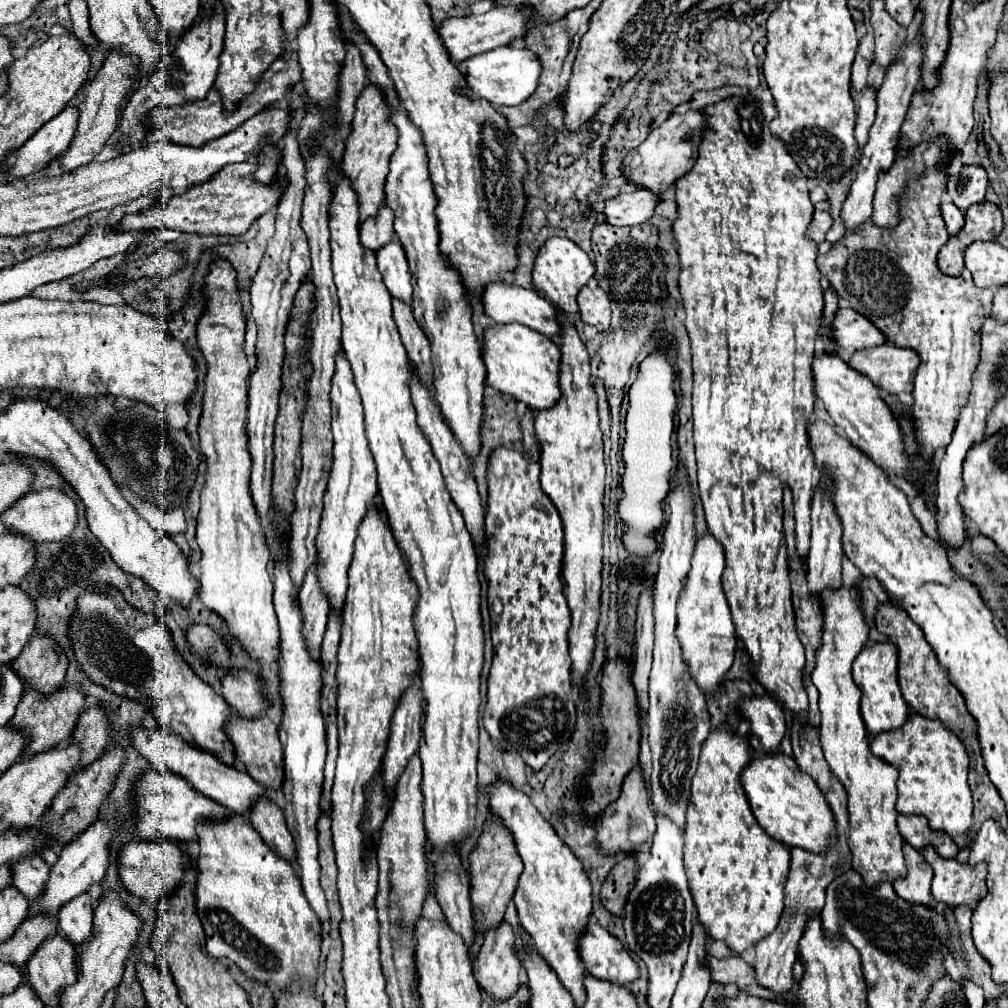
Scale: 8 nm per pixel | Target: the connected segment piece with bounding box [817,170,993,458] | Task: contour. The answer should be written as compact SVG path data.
M929 170L923 178L909 184L911 188L901 198L901 222L895 230L877 228L869 220L857 232L847 234L835 242L825 256L817 258L821 274L831 282L843 300L847 300L857 312L863 312L887 336L887 340L895 342L895 346L913 348L919 354L921 364L917 368L913 388L915 404L911 406L909 416L915 420L917 440L921 444L923 456L927 458L943 452L951 440L951 432L959 418L959 408L965 404L967 392L971 390L971 374L979 362L979 330L993 304L993 290L977 288L969 270L963 270L961 276L947 276L937 268L937 254L949 240L939 212L939 196L945 176L945 170Z

